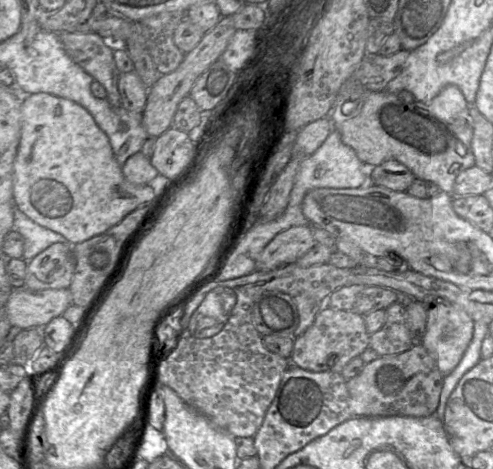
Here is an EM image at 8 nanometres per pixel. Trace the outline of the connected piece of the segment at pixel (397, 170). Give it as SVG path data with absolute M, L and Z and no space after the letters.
M388 160L371 169L372 184L383 186L394 191L406 192L415 179L415 175L396 160Z

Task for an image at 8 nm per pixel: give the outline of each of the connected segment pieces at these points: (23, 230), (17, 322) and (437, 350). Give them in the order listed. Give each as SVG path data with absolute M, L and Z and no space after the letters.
M16 206L14 207L13 230L19 232L24 238L22 259L30 261L55 243L69 244L63 235L35 223Z
M68 288L31 291L14 289L6 304L6 312L13 329L43 328L53 318L62 316L72 305Z
M437 302L428 306L426 332L421 344L446 376L459 364L473 337L474 321L461 308Z

